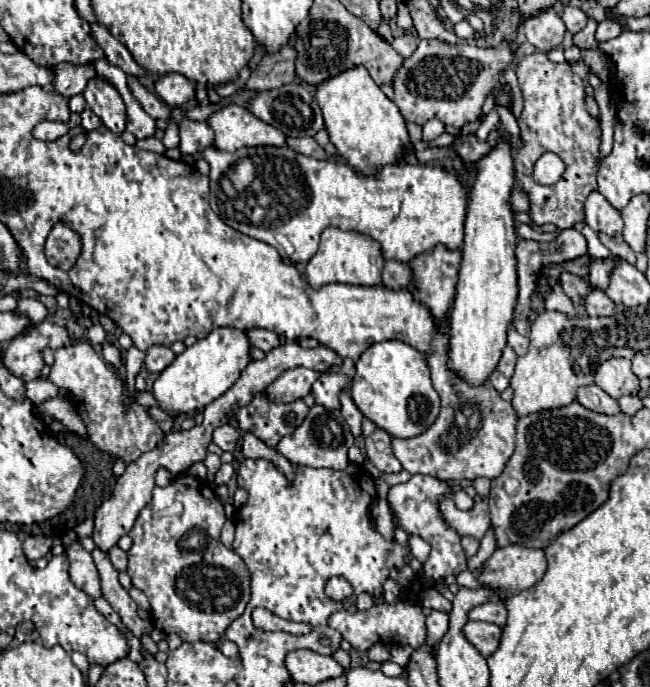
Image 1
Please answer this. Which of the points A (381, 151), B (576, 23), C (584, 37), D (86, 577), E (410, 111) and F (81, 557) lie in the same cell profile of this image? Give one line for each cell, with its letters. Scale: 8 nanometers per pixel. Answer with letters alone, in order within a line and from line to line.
A
B
C
D F
E

